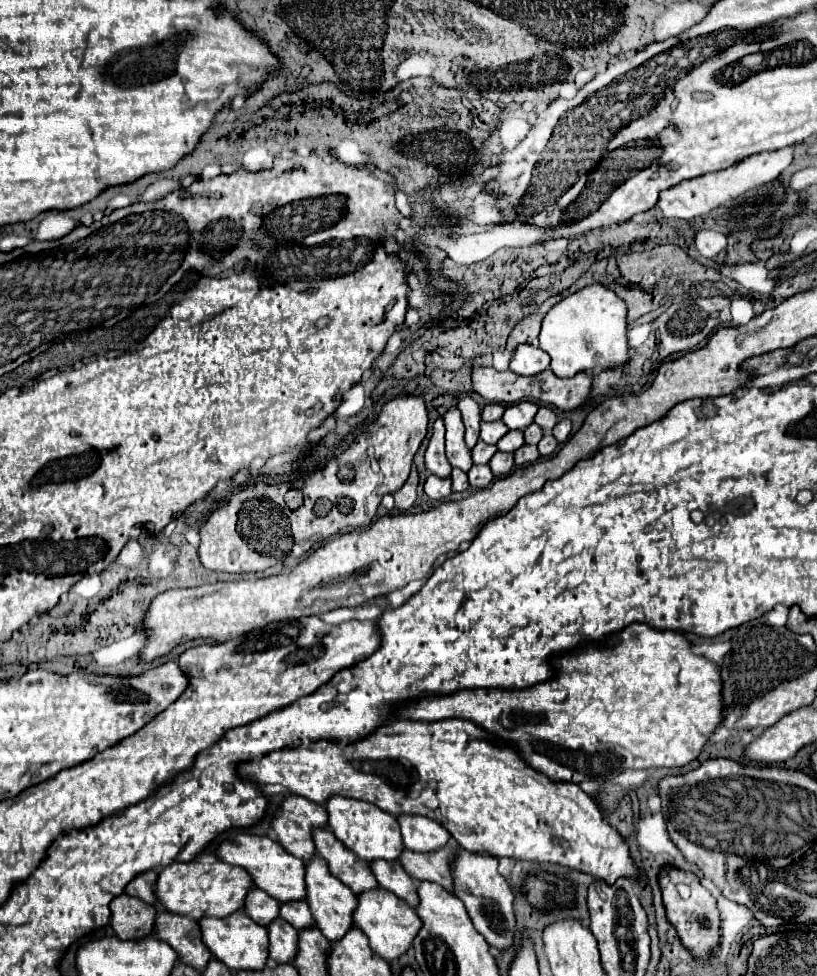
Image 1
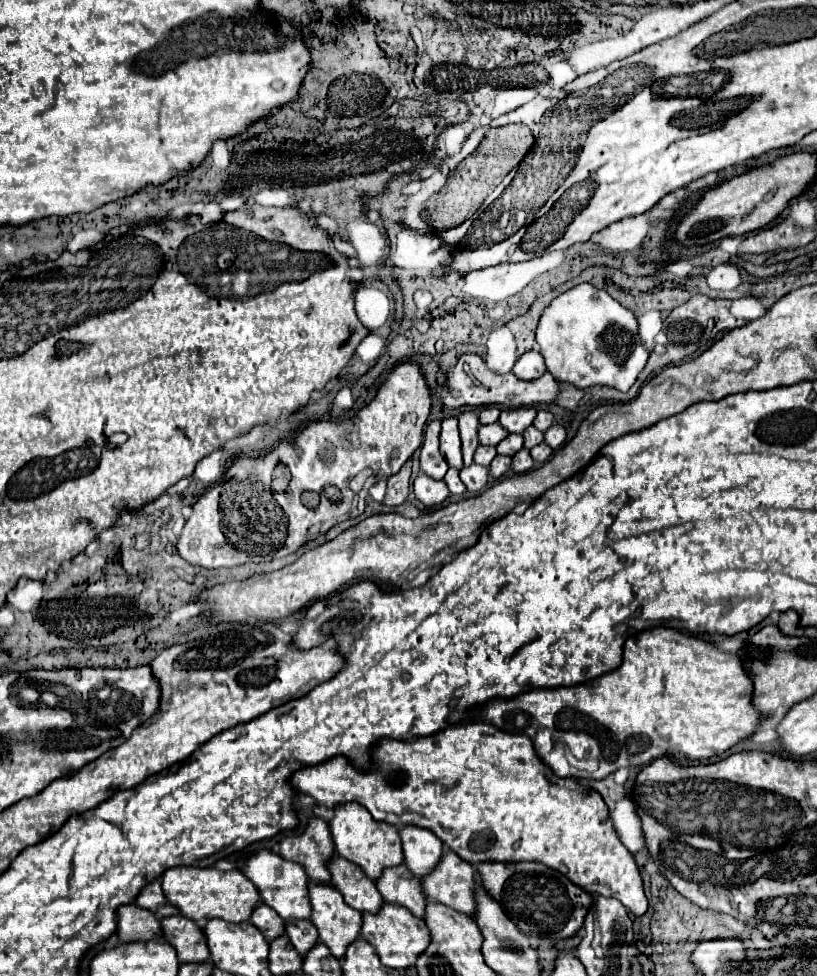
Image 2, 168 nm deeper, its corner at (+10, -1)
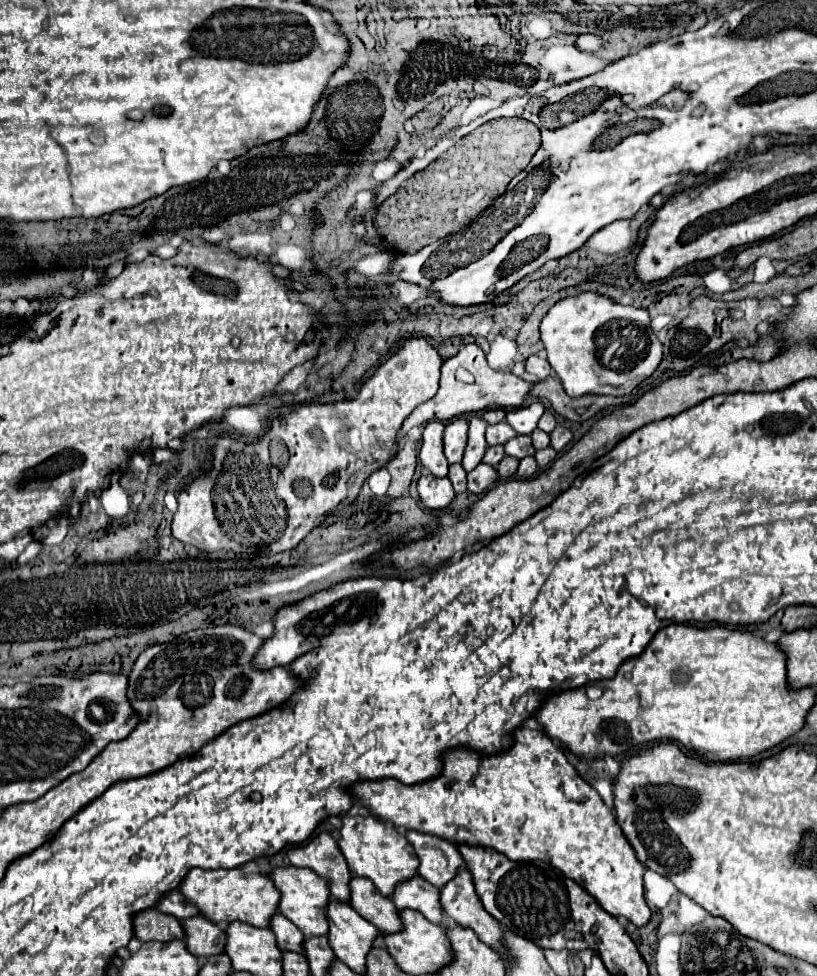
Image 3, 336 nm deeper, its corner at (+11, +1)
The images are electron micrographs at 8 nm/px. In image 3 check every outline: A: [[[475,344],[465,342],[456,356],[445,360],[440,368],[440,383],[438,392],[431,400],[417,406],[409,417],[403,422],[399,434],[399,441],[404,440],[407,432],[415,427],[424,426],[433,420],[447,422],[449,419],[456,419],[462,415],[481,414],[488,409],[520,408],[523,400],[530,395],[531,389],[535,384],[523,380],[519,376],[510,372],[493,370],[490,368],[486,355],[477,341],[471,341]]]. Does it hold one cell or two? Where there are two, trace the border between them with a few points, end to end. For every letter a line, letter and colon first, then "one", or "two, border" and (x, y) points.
A: one

